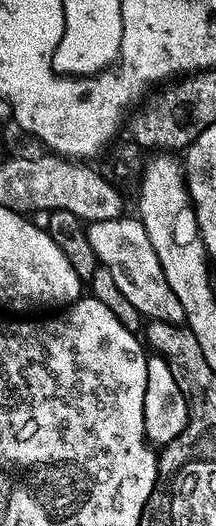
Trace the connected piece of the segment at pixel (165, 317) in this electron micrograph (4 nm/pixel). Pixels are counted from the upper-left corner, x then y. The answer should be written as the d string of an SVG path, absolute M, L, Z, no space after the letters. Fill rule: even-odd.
M130 216L99 222L88 227L87 237L99 263L112 274L117 286L123 291L125 298L137 307L148 321L184 325L187 315L184 306L177 301L177 294L170 289L169 282L161 267L161 260L153 249L141 220Z

